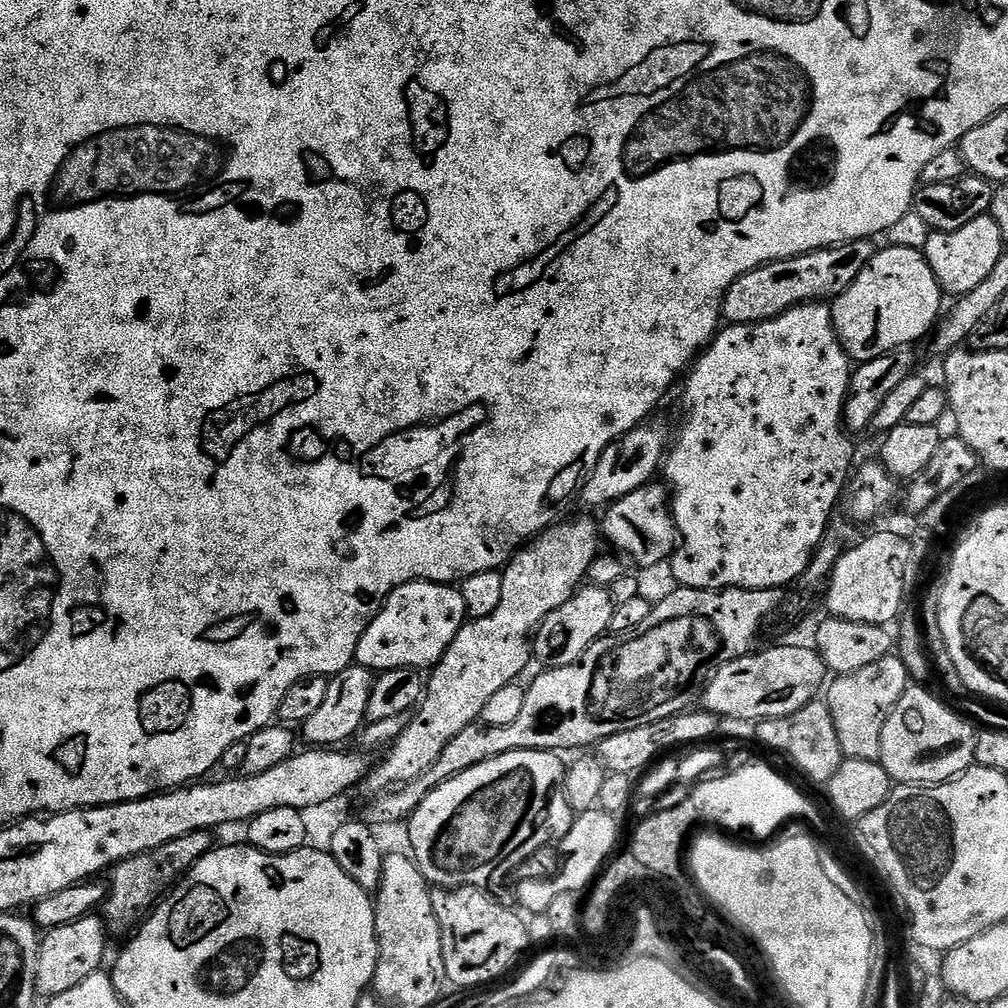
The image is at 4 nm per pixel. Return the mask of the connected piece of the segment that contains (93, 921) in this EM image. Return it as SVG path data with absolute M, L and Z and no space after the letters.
M99 915L83 916L70 926L49 928L40 941L40 961L36 975L36 991L41 997L51 998L74 990L78 982L86 982L90 974L101 971L104 951L108 948L109 933Z

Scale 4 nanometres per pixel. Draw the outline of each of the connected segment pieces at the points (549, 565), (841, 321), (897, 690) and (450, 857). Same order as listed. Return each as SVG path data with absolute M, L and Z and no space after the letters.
M580 516L560 523L545 528L504 565L502 603L498 610L487 618L468 620L460 627L440 663L431 669L424 699L410 726L383 753L384 761L369 771L366 777L369 793L386 792L426 774L438 762L438 754L442 754L446 742L458 738L466 726L480 720L490 697L502 690L502 686L517 683L528 660L534 656L532 641L536 629L585 583L590 562L602 552L602 528L597 521L595 524L590 517Z
M884 246L840 296L831 301L832 321L841 346L853 361L882 358L895 348L915 345L941 319L940 284L918 248Z
M889 654L878 662L870 662L870 666L862 666L862 670L836 676L833 681L826 688L826 703L834 718L834 730L838 730L838 742L845 757L850 760L879 760L882 726L886 726L886 718L890 718L894 706L898 706L910 687L906 666L899 655Z
M534 750L502 754L458 774L453 780L442 782L442 786L433 790L406 824L408 840L412 843L410 855L429 885L447 890L471 886L476 880L484 880L484 876L492 872L492 864L496 864L504 852L512 852L512 848L516 848L516 844L520 844L520 840L532 832L532 820L536 820L540 804L544 804L544 792L564 779L566 764L560 758L555 752Z

